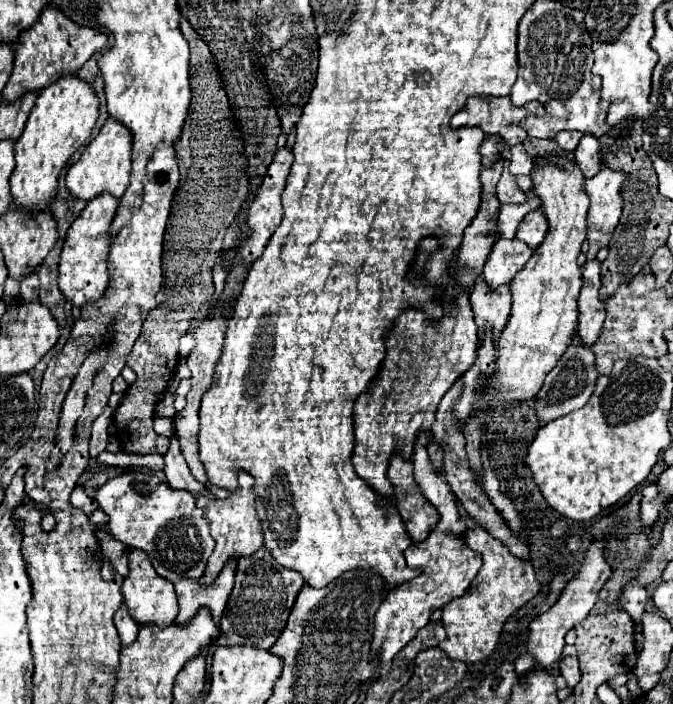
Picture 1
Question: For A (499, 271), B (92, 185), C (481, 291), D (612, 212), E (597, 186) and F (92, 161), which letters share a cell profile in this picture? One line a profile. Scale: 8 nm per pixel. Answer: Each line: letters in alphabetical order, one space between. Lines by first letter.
A
B F
C
D E

